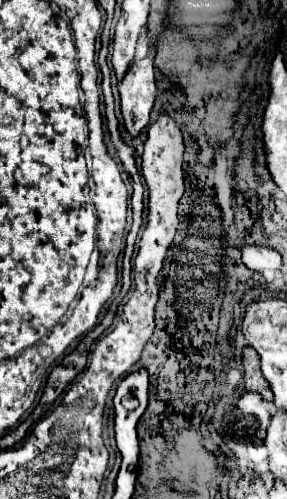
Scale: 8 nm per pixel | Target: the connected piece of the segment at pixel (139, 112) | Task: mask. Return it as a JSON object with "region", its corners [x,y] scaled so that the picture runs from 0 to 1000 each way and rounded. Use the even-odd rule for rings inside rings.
{"region":[[[519,92],[519,104],[498,120],[463,120],[443,136],[443,152],[415,164],[422,188],[422,228],[449,269],[477,273],[519,248],[519,224],[540,204],[540,132],[533,132],[540,92]]]}

